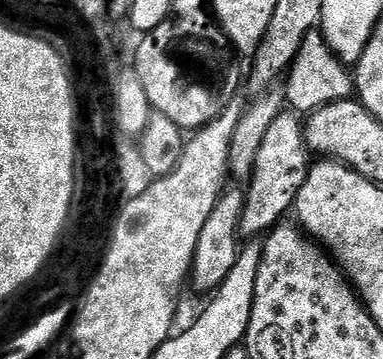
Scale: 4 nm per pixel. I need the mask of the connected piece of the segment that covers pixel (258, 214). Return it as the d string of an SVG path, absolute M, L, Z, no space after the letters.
M293 111L280 113L272 121L267 136L263 138L263 144L259 146L253 176L247 182L247 190L244 192L245 207L241 216L242 238L264 238L270 229L282 224L284 217L281 216L296 206L299 191L307 179L311 168L309 157L311 158L311 150L305 141L302 118Z

